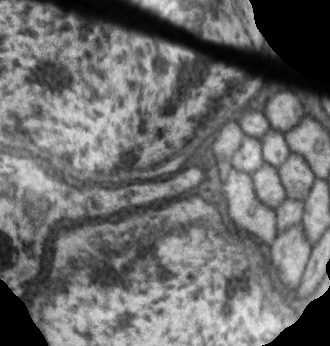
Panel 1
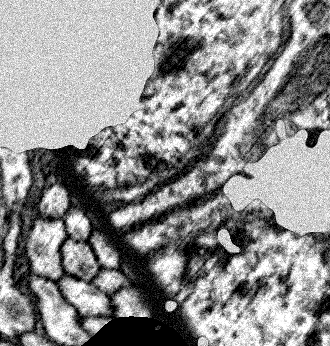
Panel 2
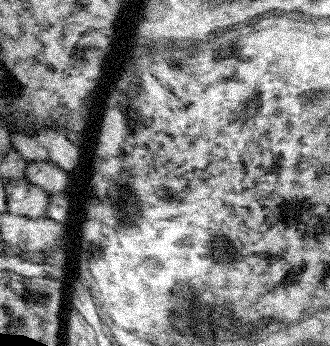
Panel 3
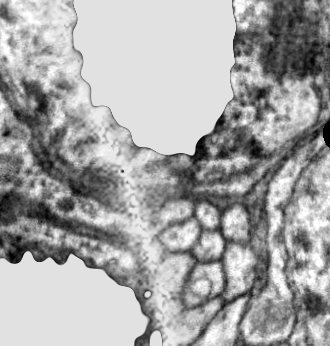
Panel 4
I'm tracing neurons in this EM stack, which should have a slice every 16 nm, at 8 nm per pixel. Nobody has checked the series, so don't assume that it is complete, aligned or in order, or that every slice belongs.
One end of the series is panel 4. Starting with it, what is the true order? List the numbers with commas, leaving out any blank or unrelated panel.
4, 3, 1, 2

